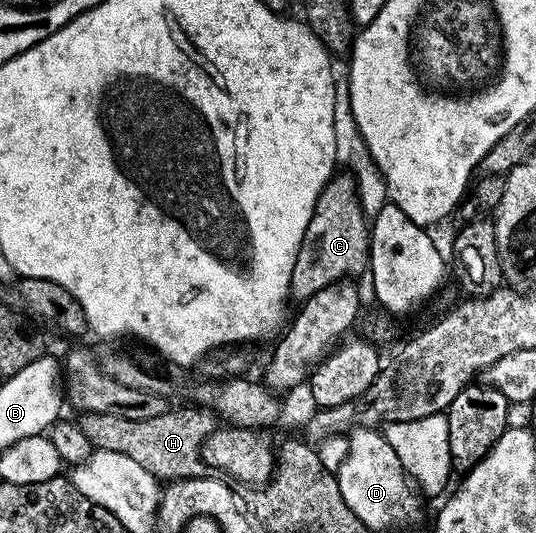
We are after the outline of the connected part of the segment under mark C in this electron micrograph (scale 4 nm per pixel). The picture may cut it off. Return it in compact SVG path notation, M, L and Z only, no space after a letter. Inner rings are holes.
M333 174L322 189L318 201L314 205L314 213L310 217L310 225L306 225L306 233L302 237L302 245L298 249L298 257L294 261L292 274L291 298L296 301L309 299L318 289L326 289L326 285L336 283L339 279L360 277L365 274L368 265L368 244L370 242L370 219L365 215L357 195L357 183L351 174Z

